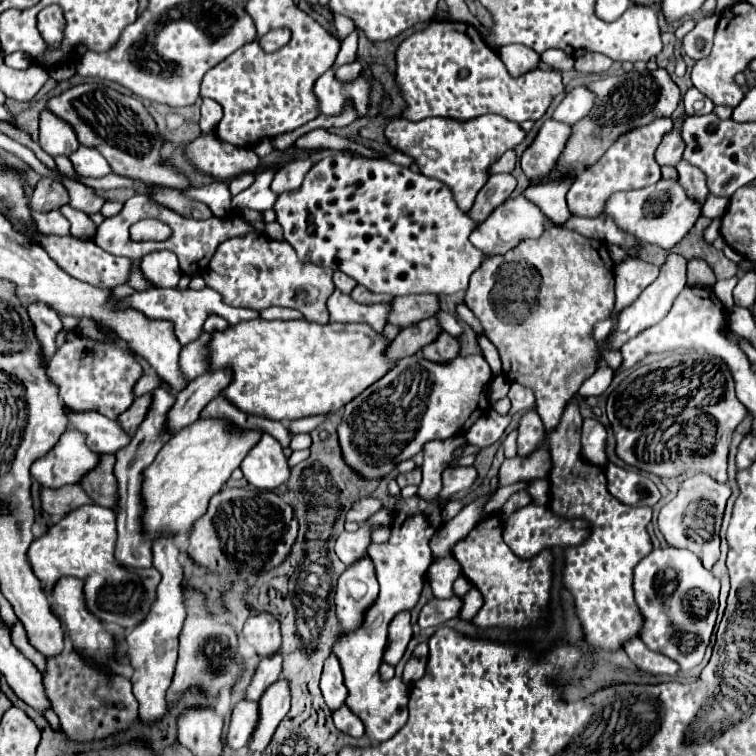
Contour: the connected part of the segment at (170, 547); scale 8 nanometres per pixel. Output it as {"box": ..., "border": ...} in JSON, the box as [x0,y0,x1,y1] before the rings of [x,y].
{"box":[128,537,186,723],"border":[[[160,537],[152,543],[154,553],[154,567],[160,571],[162,581],[158,583],[156,601],[150,609],[150,615],[138,623],[128,635],[128,659],[134,669],[132,685],[134,685],[134,697],[140,703],[140,717],[146,723],[156,723],[164,711],[166,711],[166,691],[172,683],[176,659],[178,659],[178,635],[182,631],[184,619],[186,619],[186,607],[184,607],[184,593],[180,589],[182,581],[182,565],[178,559],[178,547],[174,545],[174,537]]]}

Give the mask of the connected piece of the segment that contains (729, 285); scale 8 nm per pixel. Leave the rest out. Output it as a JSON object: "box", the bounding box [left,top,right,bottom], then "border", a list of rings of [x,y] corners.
{"box":[713,277,738,309],"border":[[[734,277],[726,280],[719,280],[713,286],[713,292],[722,301],[722,304],[726,309],[730,309],[734,306],[733,289],[738,282],[738,277]]]}

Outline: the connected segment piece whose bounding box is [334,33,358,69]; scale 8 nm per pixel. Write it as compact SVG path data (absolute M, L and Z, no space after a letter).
M350 33L344 41L342 41L342 49L334 61L334 69L342 67L344 63L350 63L356 59L356 41L358 41L358 35L356 33Z

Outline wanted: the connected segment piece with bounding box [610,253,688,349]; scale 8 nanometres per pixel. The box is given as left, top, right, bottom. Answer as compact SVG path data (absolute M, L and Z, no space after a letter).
M668 253L664 265L660 267L660 275L656 277L656 281L654 281L652 285L648 285L648 287L640 293L640 297L638 297L630 307L626 307L626 309L620 313L620 325L618 325L616 333L610 337L610 347L620 349L622 343L630 341L632 337L636 337L636 335L638 335L640 331L644 331L646 327L656 325L656 323L670 311L674 299L676 299L676 297L680 295L680 291L688 285L686 263L688 263L688 261L686 261L682 255L678 255L678 253Z

